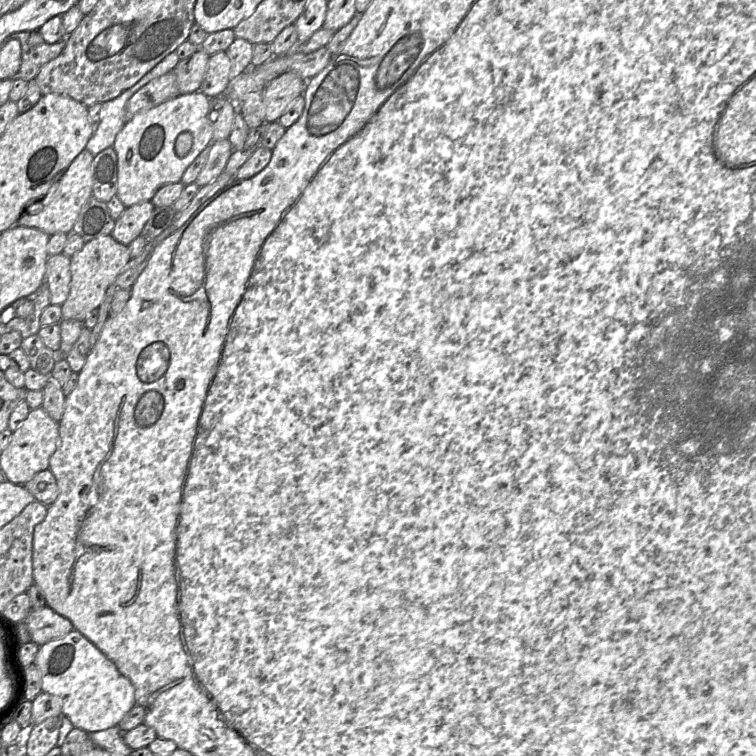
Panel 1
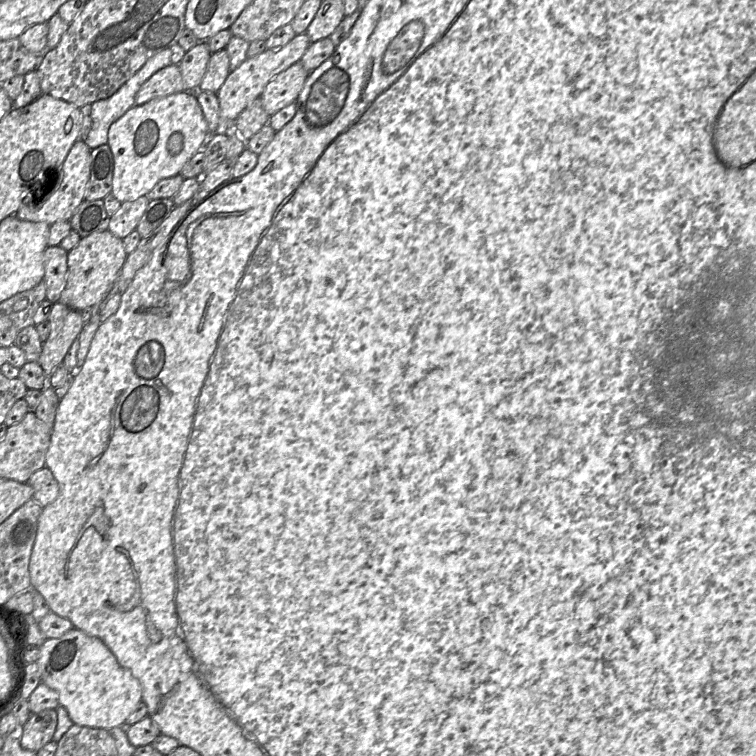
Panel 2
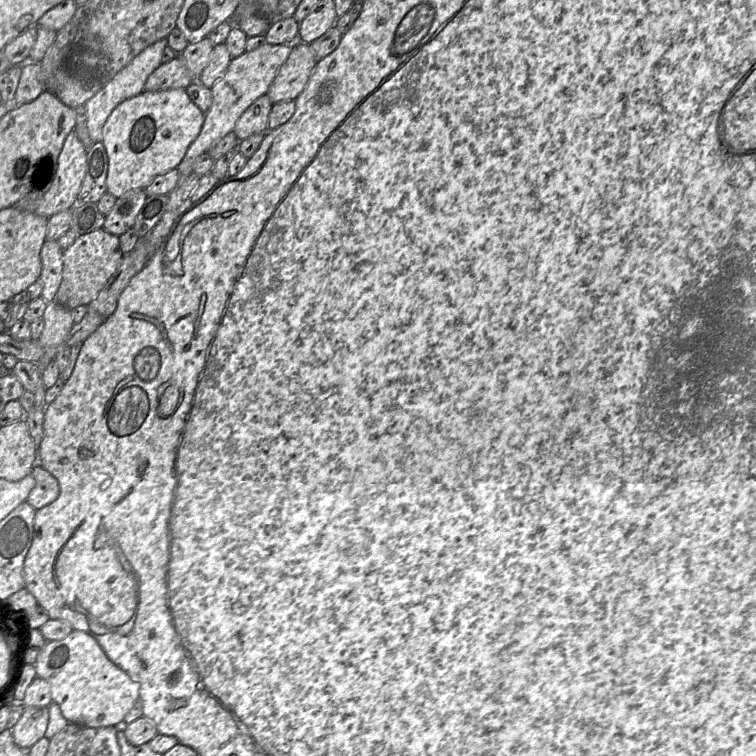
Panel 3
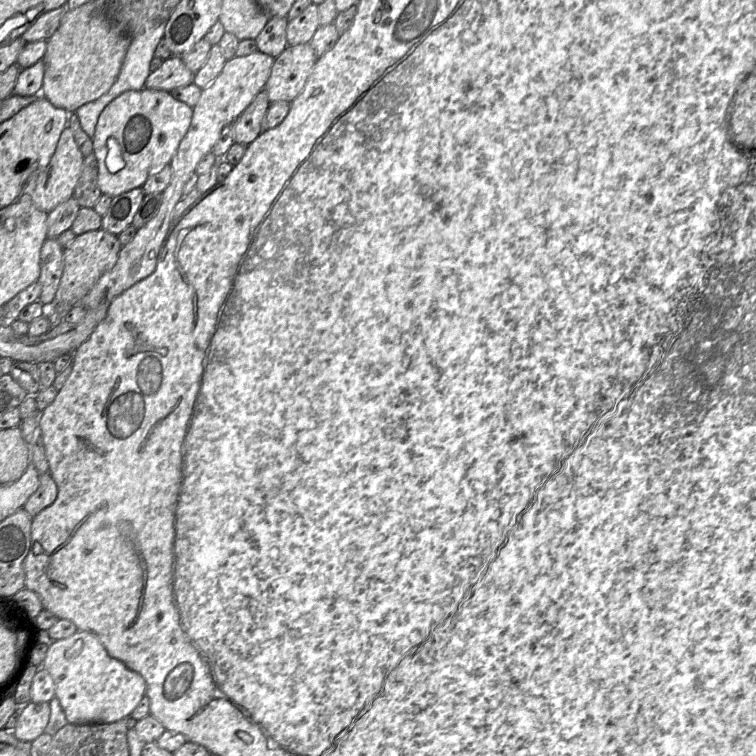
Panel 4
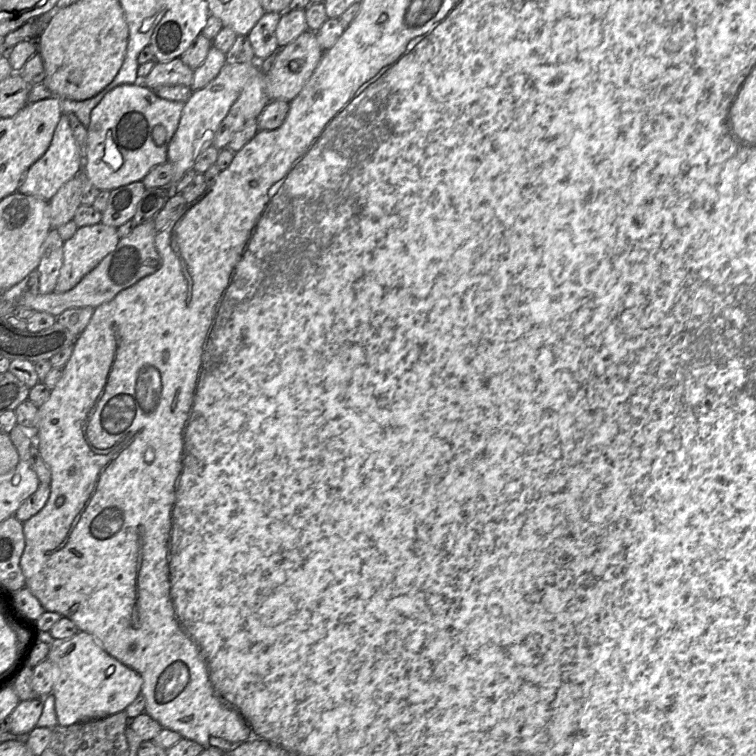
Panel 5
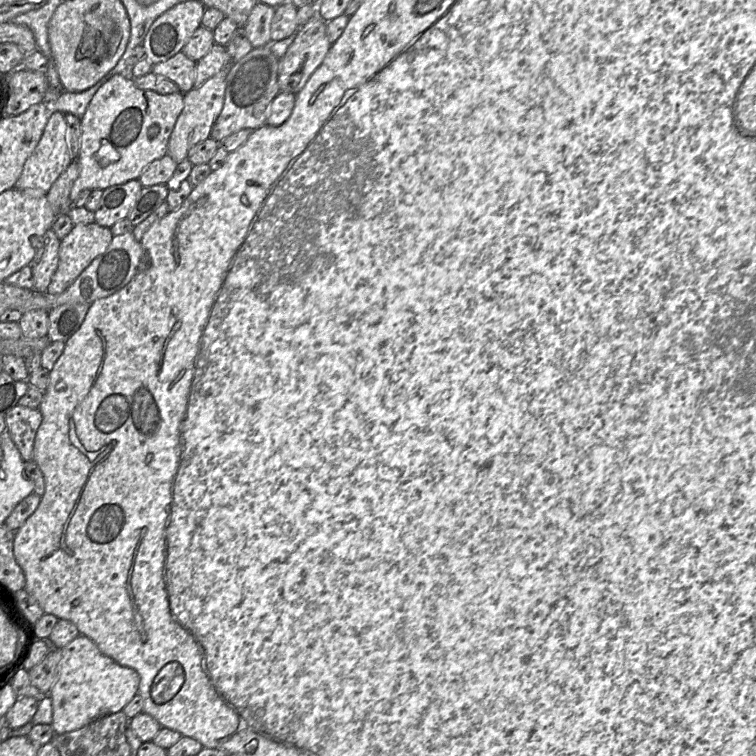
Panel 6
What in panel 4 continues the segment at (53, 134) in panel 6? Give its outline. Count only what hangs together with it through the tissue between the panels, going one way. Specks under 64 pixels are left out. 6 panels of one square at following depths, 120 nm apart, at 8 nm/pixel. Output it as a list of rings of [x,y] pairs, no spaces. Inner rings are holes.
[[[66,127],[59,138],[56,150],[49,164],[32,173],[27,179],[22,195],[29,195],[35,206],[47,213],[74,195],[81,175],[84,157],[78,148],[70,128]]]

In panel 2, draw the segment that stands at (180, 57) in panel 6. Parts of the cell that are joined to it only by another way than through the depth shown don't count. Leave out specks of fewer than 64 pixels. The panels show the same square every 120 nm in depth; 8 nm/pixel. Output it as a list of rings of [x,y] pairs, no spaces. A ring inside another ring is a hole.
[[[171,64],[158,70],[141,86],[135,96],[135,105],[142,105],[183,90],[184,83],[180,68],[178,64]]]

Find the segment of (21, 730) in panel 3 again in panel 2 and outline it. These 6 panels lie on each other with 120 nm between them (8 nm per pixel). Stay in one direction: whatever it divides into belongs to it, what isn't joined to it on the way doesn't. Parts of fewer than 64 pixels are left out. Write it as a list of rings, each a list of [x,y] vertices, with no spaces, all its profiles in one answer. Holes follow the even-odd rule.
[[[56,709],[31,713],[27,722],[22,726],[21,747],[30,751],[39,751],[53,739],[56,726]]]

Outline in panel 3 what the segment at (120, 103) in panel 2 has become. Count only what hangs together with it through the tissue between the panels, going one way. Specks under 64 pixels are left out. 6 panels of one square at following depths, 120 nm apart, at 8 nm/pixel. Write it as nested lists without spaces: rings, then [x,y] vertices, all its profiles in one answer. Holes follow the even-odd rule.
[[[159,40],[146,47],[84,104],[87,115],[87,129],[93,143],[102,141],[103,126],[115,107],[144,91],[144,85],[149,75],[163,63],[162,56],[167,46],[166,40]]]

